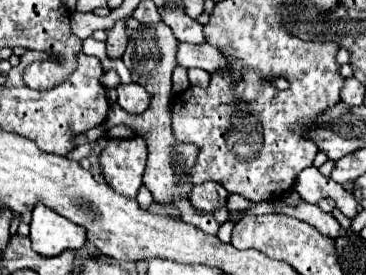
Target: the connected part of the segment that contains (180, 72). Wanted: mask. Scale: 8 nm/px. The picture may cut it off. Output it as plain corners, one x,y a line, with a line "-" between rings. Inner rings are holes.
178,67
176,71
174,71
174,93
182,93
182,91
186,91
190,85
188,85
188,77
186,77
186,69
182,69
182,67

